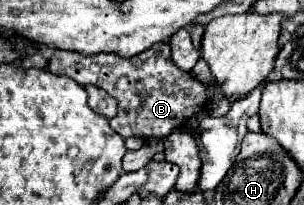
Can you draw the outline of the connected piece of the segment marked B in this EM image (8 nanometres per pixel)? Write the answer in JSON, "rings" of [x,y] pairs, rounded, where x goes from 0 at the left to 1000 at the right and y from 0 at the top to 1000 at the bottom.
{"rings":[[[510,215],[431,293],[352,254],[280,273],[260,254],[181,244],[181,263],[161,283],[155,341],[168,361],[227,371],[266,420],[299,410],[365,459],[388,498],[388,546],[359,600],[405,673],[549,673],[576,624],[609,615],[615,585],[681,507],[668,410],[648,400],[622,351],[576,322],[556,215]]]}

